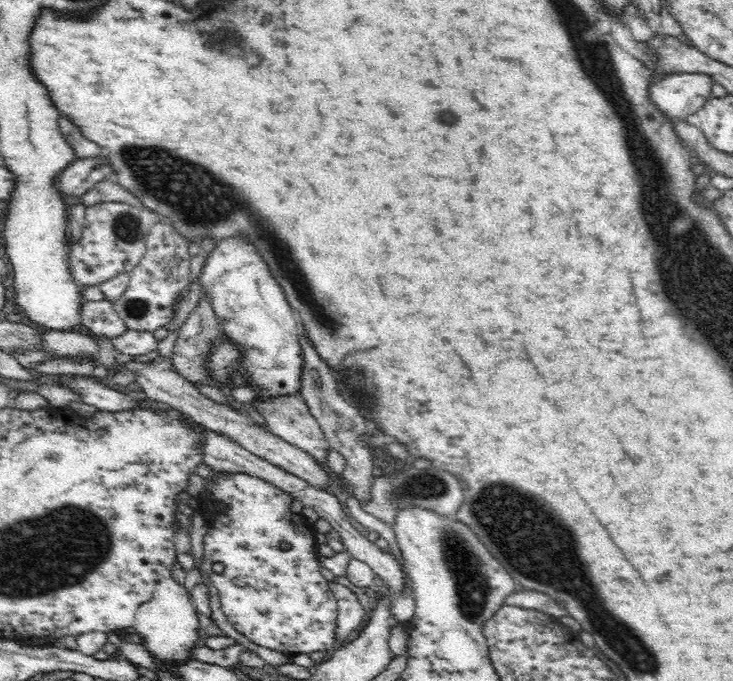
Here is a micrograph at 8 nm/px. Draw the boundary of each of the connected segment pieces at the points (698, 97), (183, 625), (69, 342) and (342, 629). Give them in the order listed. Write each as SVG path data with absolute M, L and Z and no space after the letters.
M670 73L654 80L650 98L668 118L682 118L698 112L712 96L715 80L700 73Z
M162 575L153 582L151 595L136 610L134 630L146 640L144 646L157 660L180 664L192 658L190 650L194 648L196 640L200 640L198 630L202 626L202 621L198 621L195 606L188 595L184 586L172 577Z
M40 329L42 342L38 347L42 351L56 354L60 357L77 357L78 355L96 355L98 343L92 337L74 333L74 331L59 331Z
M334 581L330 582L330 588L338 601L336 642L348 645L351 642L350 634L362 626L366 609L350 588Z

